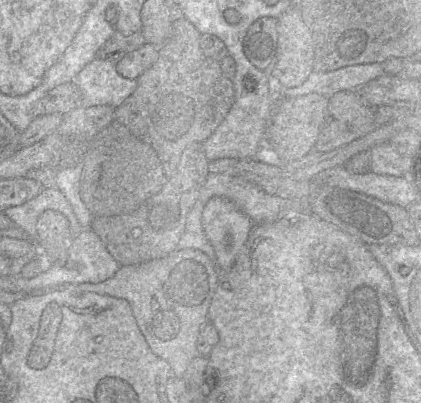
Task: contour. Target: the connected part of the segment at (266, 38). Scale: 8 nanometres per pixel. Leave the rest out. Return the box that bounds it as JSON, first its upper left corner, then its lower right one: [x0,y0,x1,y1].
[243,17,278,71]

